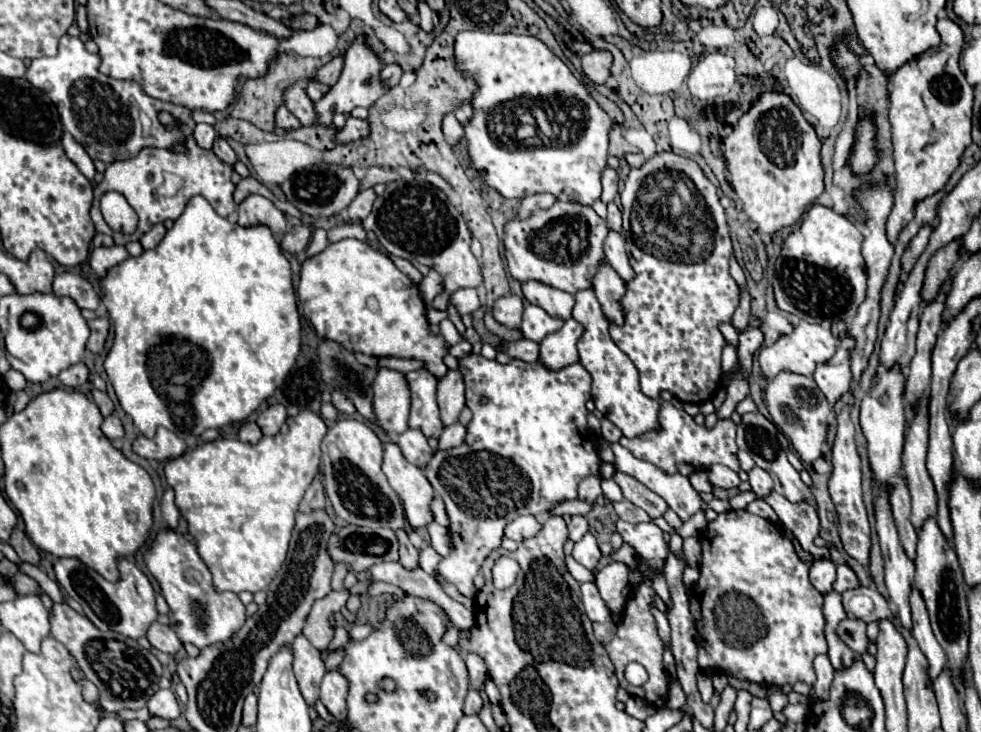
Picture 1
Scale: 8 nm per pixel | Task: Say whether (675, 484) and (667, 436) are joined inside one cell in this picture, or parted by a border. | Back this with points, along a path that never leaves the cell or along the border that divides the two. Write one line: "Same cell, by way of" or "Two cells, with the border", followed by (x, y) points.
Two cells, with the border (618, 442), (622, 447), (628, 449), (634, 457), (648, 461), (648, 463), (663, 469), (666, 473), (681, 473), (688, 476)

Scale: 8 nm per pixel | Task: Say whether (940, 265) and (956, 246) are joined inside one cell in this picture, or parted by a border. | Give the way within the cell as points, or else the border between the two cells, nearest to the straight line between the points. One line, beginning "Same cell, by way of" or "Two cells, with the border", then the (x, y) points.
Same cell, by way of (951, 259)

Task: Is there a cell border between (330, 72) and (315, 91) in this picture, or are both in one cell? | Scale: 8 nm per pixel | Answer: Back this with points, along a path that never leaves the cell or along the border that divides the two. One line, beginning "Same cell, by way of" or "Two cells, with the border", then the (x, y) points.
Two cells, with the border (312, 79), (314, 81), (317, 81), (318, 83), (329, 85), (330, 87)

